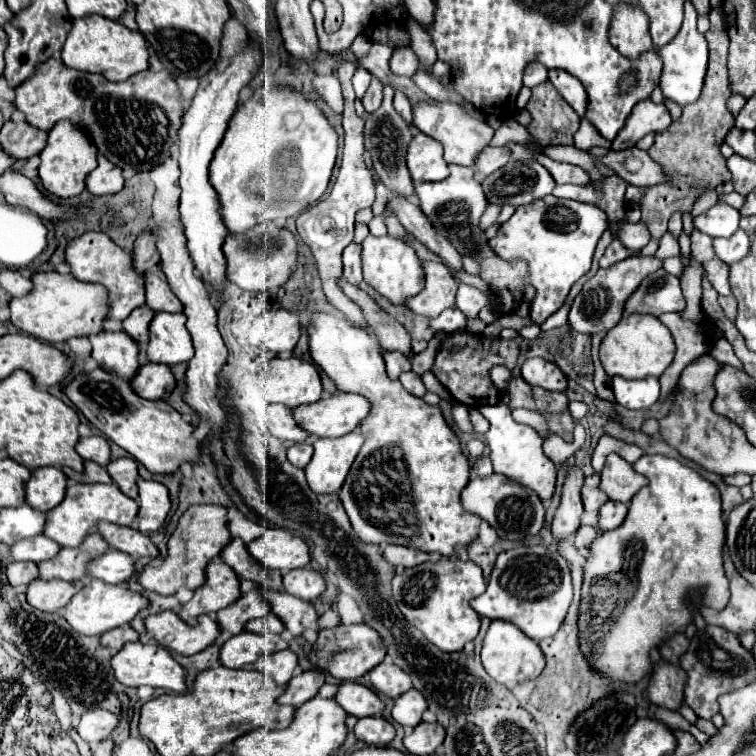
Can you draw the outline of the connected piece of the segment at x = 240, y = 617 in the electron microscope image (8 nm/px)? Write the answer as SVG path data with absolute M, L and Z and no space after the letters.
M252 588L242 594L234 604L222 608L218 612L218 624L222 630L230 634L238 634L244 630L244 624L250 618L260 618L268 612L268 600L264 600L264 592L260 588Z

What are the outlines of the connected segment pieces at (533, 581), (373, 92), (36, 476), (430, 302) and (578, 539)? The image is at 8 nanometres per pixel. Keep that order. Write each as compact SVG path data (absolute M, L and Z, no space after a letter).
M516 546L498 554L486 592L474 598L470 606L490 620L512 622L534 642L540 642L558 632L570 602L572 580L566 558L554 548Z
M372 78L372 84L368 86L368 90L362 98L362 104L364 104L366 112L374 112L380 108L380 102L382 102L382 82Z
M38 468L26 484L26 502L40 512L52 510L64 500L66 482L68 478L60 468Z
M426 260L424 270L426 270L426 286L418 296L408 300L408 308L414 314L436 318L444 308L454 306L456 280L442 262Z
M580 526L576 530L576 534L574 534L574 546L576 546L576 550L584 552L586 544L592 540L592 536L594 536L594 526Z

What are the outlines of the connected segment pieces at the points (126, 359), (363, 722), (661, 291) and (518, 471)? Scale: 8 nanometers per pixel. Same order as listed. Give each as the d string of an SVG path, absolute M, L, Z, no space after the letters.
M98 332L88 336L92 342L92 358L100 368L114 376L130 380L136 376L140 362L140 346L126 332Z
M370 716L370 718L360 718L356 722L354 734L360 742L364 742L368 746L388 746L392 742L396 730L382 716Z
M664 270L650 274L640 288L628 298L626 314L652 314L660 316L664 312L682 312L686 306L680 280Z
M498 402L494 406L480 406L480 412L490 422L490 430L482 436L490 448L490 460L496 474L504 474L510 480L532 488L542 500L550 500L550 486L556 484L556 466L554 462L542 452L542 438L524 424L514 422L508 404Z

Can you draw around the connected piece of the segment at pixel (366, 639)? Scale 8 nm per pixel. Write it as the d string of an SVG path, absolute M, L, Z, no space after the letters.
M340 624L332 630L320 630L318 640L310 652L310 662L338 680L356 680L366 672L370 672L374 666L378 666L384 660L384 656L386 648L376 630L368 628L366 624L352 624L352 626Z

